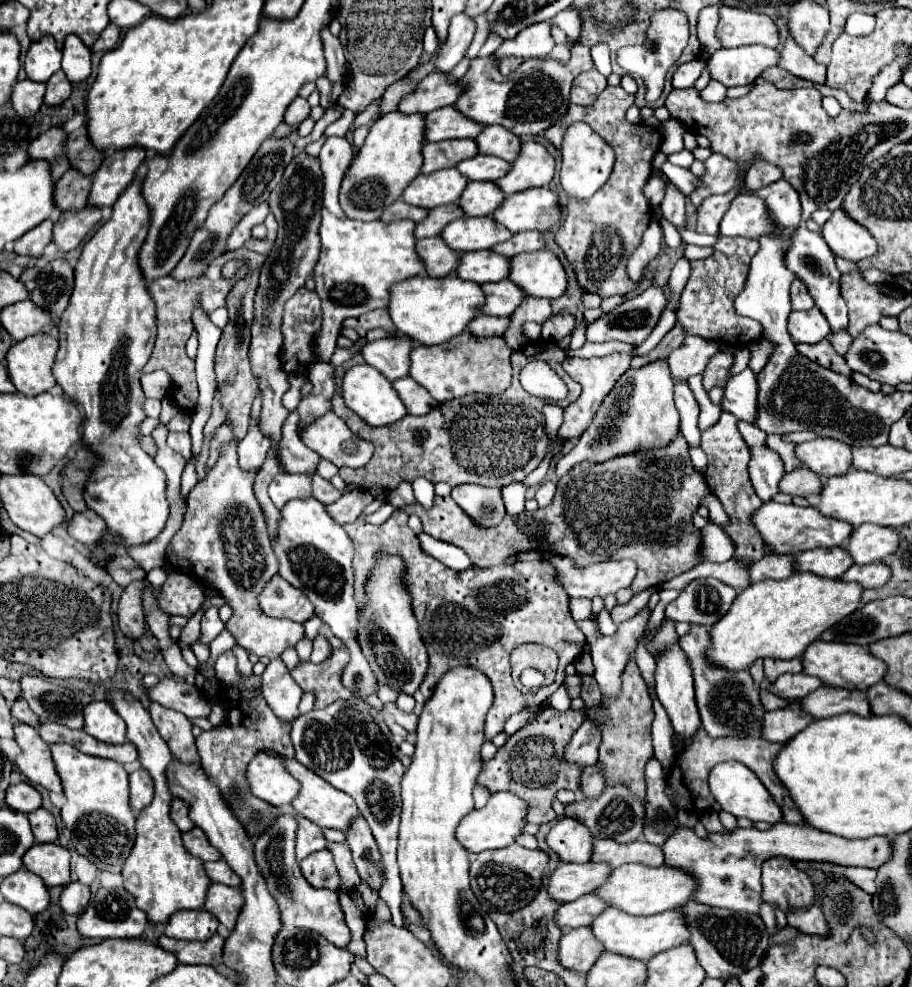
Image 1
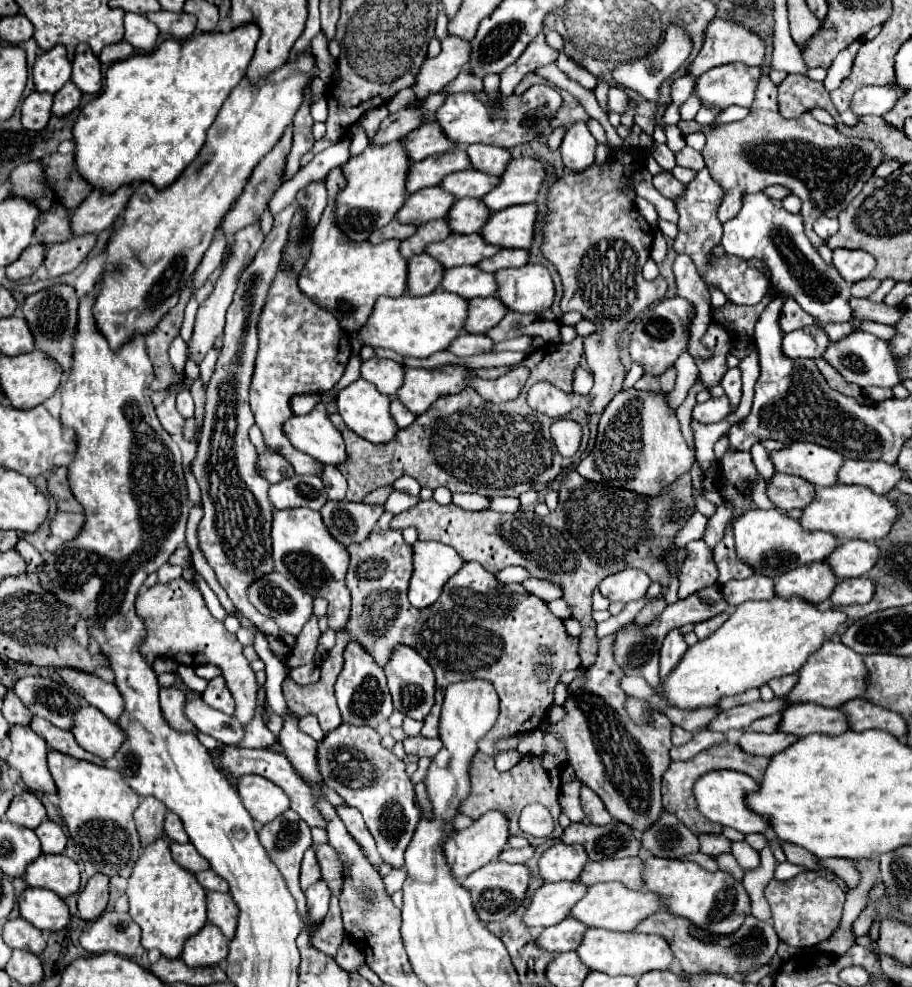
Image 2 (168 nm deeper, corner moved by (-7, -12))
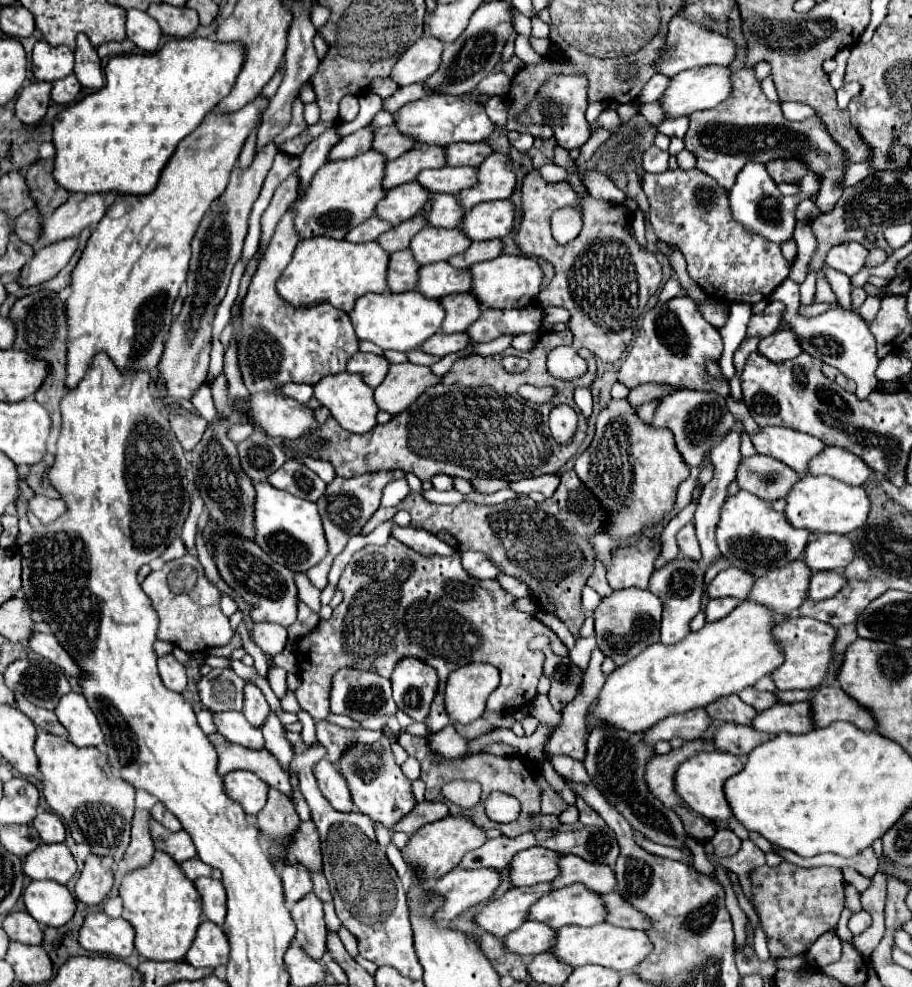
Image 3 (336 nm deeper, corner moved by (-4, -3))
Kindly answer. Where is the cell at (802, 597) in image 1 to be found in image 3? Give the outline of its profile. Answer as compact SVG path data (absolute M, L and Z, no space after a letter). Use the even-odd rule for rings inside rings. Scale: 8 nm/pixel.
M743 601L721 621L705 623L703 629L691 631L679 643L649 645L649 649L639 653L639 657L627 661L627 665L621 665L607 675L595 705L587 709L587 733L599 725L609 725L629 733L643 733L663 717L707 707L719 697L727 697L743 691L745 687L751 687L755 681L759 681L763 675L769 675L773 669L777 669L783 663L783 653L775 645L775 639L771 637L771 625L775 621L779 621L779 617L771 613L767 607Z

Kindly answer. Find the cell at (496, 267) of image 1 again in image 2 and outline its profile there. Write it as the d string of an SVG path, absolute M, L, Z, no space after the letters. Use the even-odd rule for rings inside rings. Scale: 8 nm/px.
M458 266L444 272L442 290L458 294L462 298L478 298L478 296L494 296L498 284L494 284L494 274L478 270L478 266Z

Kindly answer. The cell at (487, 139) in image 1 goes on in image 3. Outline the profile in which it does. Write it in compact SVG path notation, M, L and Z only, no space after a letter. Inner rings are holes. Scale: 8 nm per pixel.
M485 141L455 143L455 145L445 147L445 157L447 157L449 167L461 167L461 165L477 167L489 153L493 153L493 149Z

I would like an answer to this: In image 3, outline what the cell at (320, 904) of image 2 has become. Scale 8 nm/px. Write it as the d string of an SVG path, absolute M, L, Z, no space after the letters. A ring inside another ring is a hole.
M315 893L305 895L299 903L291 907L291 917L295 921L295 941L299 947L315 961L319 961L325 953L325 921L323 921L323 903Z

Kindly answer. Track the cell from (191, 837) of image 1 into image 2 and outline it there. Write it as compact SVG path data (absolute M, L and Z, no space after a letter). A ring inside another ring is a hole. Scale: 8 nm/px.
M172 842L170 844L170 850L172 850L172 856L174 856L174 860L182 866L182 868L186 868L186 870L190 870L190 872L202 872L202 870L210 870L210 866L206 866L206 860L198 854L198 850L194 848L194 844L178 844L178 842Z

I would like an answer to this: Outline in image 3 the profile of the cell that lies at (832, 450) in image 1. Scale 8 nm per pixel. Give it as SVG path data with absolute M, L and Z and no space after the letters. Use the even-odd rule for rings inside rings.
M761 427L755 435L751 435L751 441L757 453L783 461L799 475L807 471L811 457L825 449L817 437L787 427Z

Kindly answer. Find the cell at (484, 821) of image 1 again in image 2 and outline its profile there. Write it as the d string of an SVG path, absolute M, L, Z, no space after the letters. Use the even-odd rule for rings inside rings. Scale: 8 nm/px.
M496 810L496 812L488 812L484 816L480 816L478 820L474 820L474 824L466 830L458 830L446 844L444 844L444 854L448 864L452 866L452 874L458 878L458 882L462 882L466 876L470 876L474 870L480 870L482 866L486 866L488 862L496 860L498 854L508 846L508 818Z

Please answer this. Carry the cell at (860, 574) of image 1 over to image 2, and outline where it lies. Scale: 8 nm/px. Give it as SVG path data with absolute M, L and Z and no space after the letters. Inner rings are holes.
M850 578L840 582L830 600L834 606L850 606L850 604L866 604L874 598L876 584L870 578Z

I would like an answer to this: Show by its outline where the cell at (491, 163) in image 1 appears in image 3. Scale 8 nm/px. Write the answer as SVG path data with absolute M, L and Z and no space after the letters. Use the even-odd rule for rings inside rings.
M441 167L431 171L421 171L417 183L423 185L429 193L457 195L459 191L477 183L477 171L473 167Z

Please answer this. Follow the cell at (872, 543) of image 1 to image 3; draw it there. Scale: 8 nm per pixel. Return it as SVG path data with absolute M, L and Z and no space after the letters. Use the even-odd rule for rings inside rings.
M815 535L807 543L803 561L813 571L843 569L855 557L853 543L845 535Z

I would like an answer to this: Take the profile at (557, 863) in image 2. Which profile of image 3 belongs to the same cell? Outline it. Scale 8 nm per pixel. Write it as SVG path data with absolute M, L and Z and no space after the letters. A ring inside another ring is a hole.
M531 847L515 853L509 863L509 879L513 887L533 887L537 883L553 881L559 873L559 853L543 847Z

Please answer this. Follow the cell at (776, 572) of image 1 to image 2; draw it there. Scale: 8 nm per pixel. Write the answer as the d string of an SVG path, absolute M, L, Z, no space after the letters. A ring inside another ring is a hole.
M754 574L746 580L730 580L722 586L724 598L730 606L738 606L746 600L770 600L774 598L774 578Z

